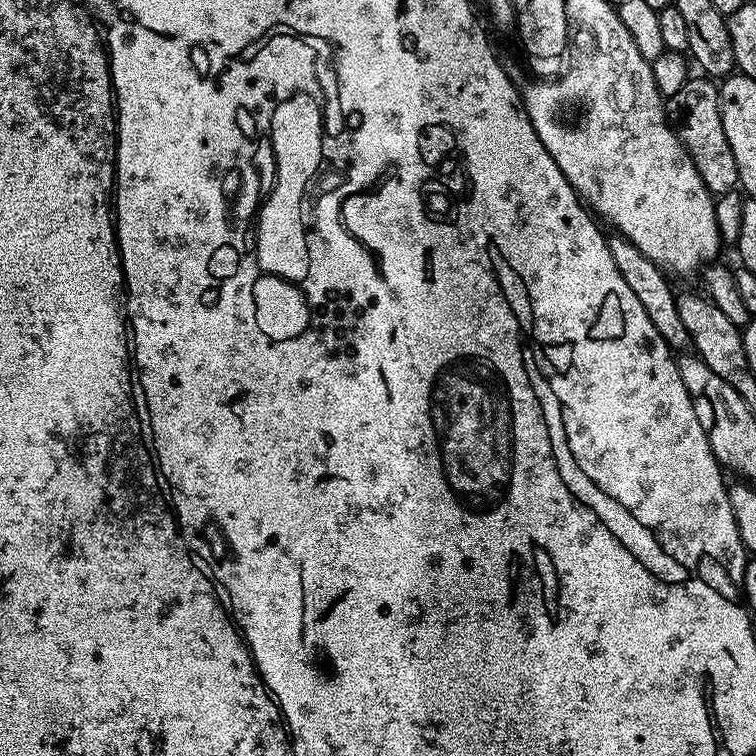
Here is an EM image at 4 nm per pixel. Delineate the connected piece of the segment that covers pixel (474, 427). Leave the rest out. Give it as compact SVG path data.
M452 352L452 356L456 356L456 368L440 380L440 392L436 392L436 424L440 424L442 451L448 464L444 474L469 505L494 506L500 496L512 496L512 480L516 480L516 400L512 400L512 384L500 372L500 364L484 352Z

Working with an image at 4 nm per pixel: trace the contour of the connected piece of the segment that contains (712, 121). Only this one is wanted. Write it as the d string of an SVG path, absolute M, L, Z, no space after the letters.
M700 74L689 78L682 90L678 90L678 94L667 97L666 119L674 129L676 137L684 143L708 189L719 194L731 192L739 185L738 162L734 162L734 150L730 150L726 130L722 130L720 89L715 79L705 78Z

